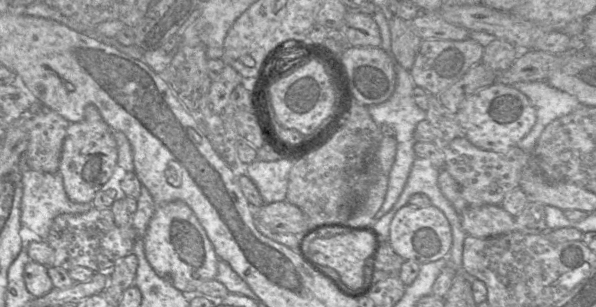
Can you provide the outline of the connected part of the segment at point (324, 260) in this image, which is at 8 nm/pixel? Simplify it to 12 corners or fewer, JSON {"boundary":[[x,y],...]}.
{"boundary":[[368,232],[317,238],[308,252],[345,287],[362,284]]}

